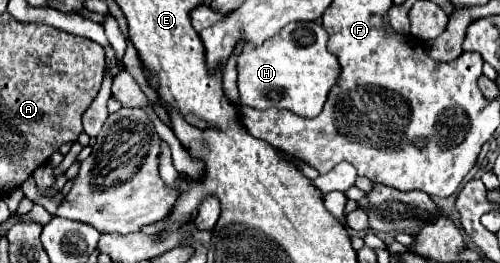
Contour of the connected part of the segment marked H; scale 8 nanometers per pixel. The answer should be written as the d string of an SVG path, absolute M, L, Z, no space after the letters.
M315 21L285 25L263 45L245 45L239 55L239 101L253 109L289 109L301 117L317 117L323 111L331 85L339 81L339 61L327 51L327 31Z

